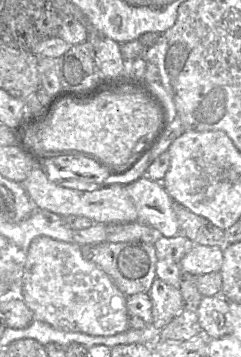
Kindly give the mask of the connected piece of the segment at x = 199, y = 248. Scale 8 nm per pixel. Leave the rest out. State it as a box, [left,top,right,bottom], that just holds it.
[178,244,223,276]

